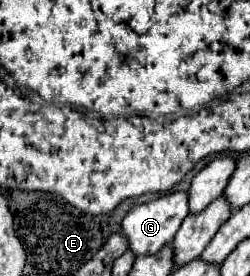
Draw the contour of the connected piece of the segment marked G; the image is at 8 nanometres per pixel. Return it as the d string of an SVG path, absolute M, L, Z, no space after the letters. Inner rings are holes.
M171 192L171 194L159 196L153 202L147 202L147 204L141 204L141 206L135 206L133 210L129 210L129 214L121 222L121 234L127 238L129 250L135 256L157 254L165 244L171 244L175 230L179 230L179 226L187 214L189 214L187 194L185 192Z

